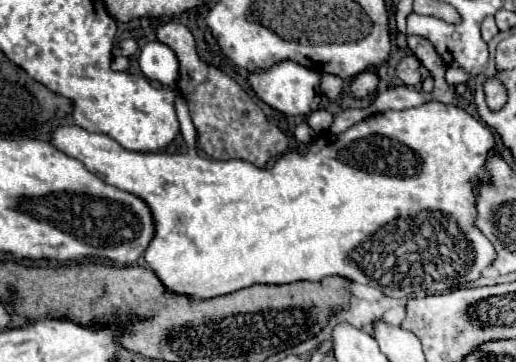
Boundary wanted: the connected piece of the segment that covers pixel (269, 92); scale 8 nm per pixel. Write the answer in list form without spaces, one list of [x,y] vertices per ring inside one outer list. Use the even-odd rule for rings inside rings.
[[[284,60],[274,64],[268,72],[254,72],[250,74],[250,84],[254,92],[272,108],[288,114],[288,116],[298,116],[304,114],[308,116],[310,112],[318,110],[322,102],[322,92],[320,92],[320,74],[314,70],[308,70],[296,62]]]

